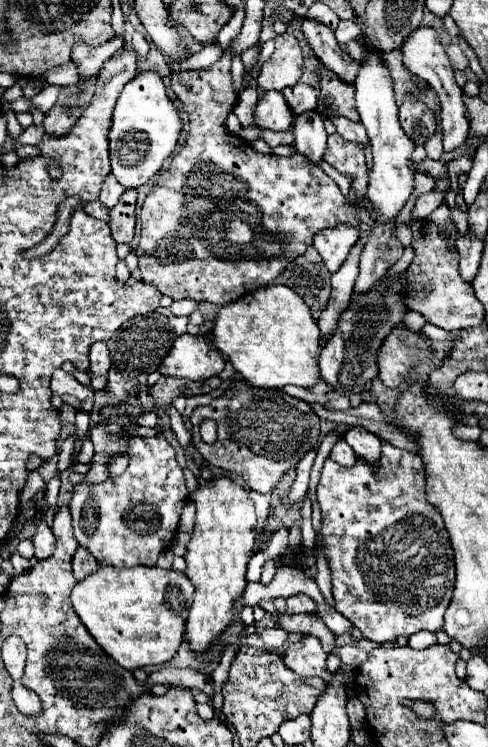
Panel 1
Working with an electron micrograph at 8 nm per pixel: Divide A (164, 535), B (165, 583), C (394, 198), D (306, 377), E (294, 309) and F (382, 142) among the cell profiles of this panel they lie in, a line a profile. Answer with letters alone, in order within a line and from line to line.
A
B
C F
D E

